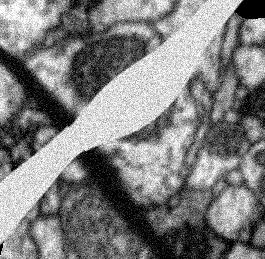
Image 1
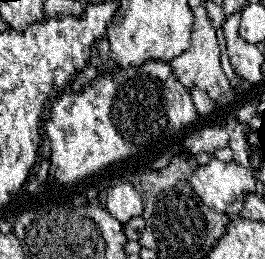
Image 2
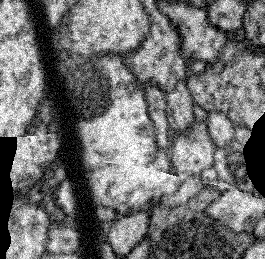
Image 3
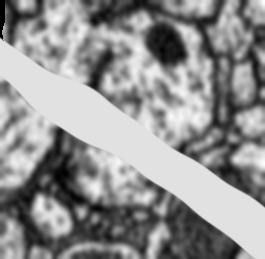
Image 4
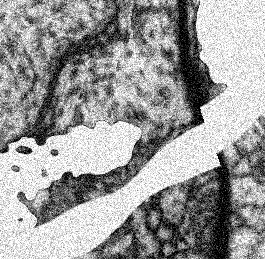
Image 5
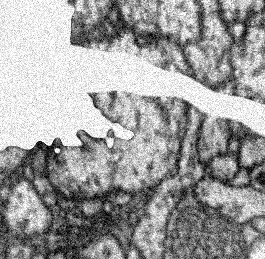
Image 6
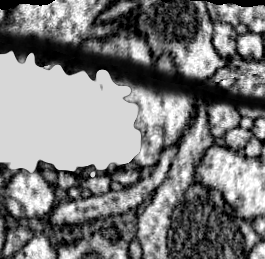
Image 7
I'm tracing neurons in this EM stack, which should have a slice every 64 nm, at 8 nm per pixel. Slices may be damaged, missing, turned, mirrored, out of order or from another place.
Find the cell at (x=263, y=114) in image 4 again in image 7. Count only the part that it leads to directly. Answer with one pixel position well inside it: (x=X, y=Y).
(x=236, y=139)

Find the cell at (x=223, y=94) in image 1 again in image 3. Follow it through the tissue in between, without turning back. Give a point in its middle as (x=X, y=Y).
(x=181, y=113)

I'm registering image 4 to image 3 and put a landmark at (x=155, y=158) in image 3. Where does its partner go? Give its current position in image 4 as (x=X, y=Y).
(x=217, y=120)

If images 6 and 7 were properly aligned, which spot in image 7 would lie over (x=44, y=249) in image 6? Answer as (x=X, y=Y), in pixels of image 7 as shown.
(x=49, y=226)

